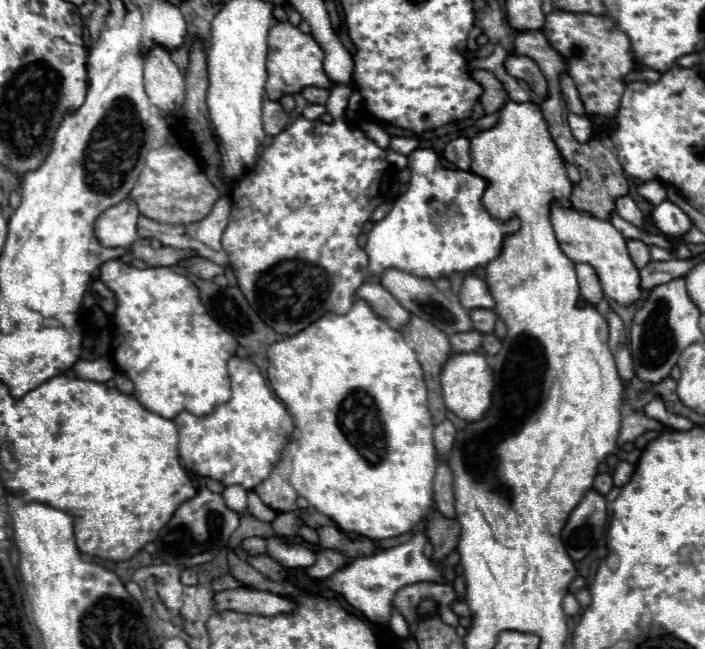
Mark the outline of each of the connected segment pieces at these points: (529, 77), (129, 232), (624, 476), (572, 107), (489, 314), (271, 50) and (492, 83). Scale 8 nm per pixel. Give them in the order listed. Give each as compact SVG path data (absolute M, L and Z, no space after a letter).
M508 54L508 58L506 58L506 70L516 80L526 82L536 96L546 98L546 90L548 90L546 88L546 80L544 80L544 74L538 68L538 64L534 64L534 60L530 60L528 56Z
M124 200L98 216L94 224L94 234L102 246L128 248L136 236L138 208L130 200Z
M620 462L620 464L616 466L616 472L614 472L614 484L616 484L616 486L626 484L626 480L630 480L630 476L632 476L632 470L634 470L632 464Z
M562 74L560 76L560 90L564 94L564 100L566 100L568 110L574 112L574 114L578 114L578 116L582 116L584 114L584 106L580 102L578 90L576 90L576 86L574 86L574 82L572 82L572 78L568 74Z
M476 308L476 310L470 310L470 318L472 318L472 322L474 322L474 330L478 330L478 332L482 332L482 334L494 332L494 324L496 324L496 314L494 314L494 310Z
M276 22L268 34L268 82L266 96L270 100L280 100L286 94L298 94L306 86L330 88L330 80L322 70L322 48L314 42L310 34L300 32L288 22Z
M474 70L472 78L484 88L484 92L480 96L484 112L486 114L498 112L506 104L506 100L508 100L508 94L506 94L504 86L500 84L500 80L492 72L488 72L488 70Z

